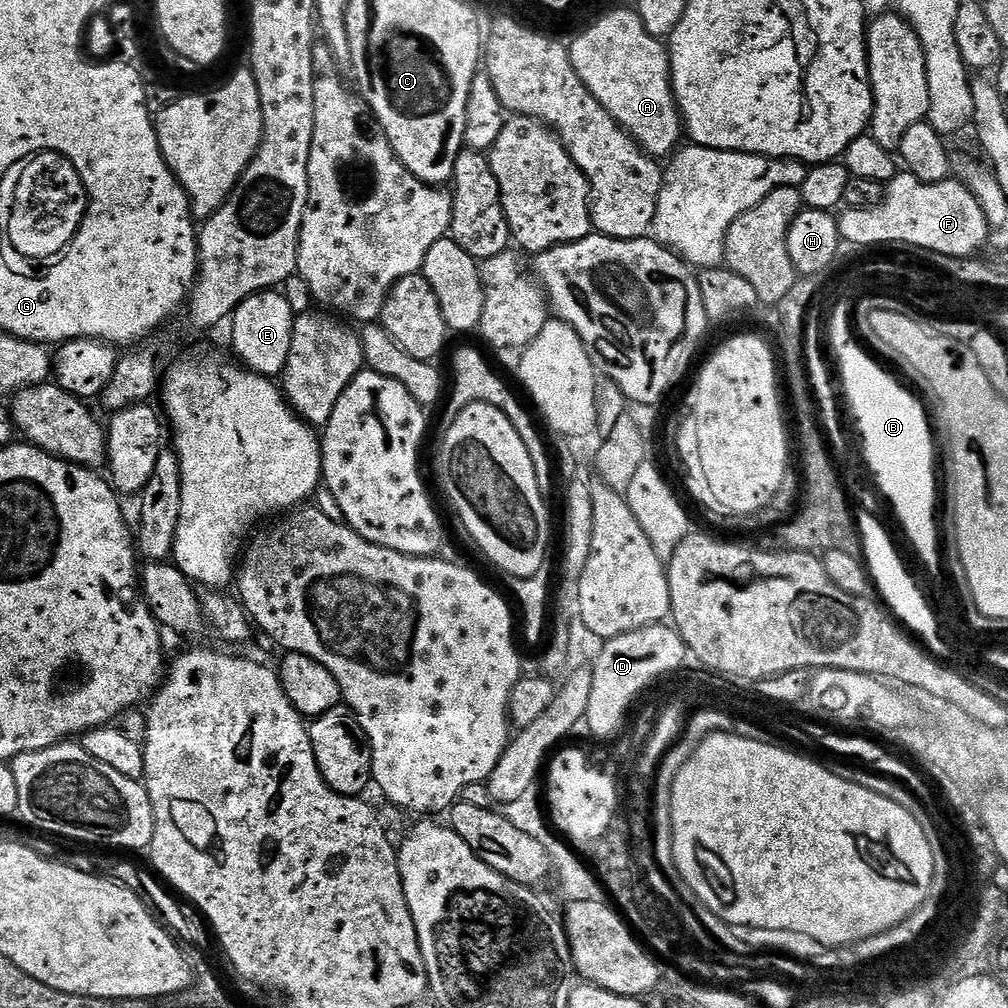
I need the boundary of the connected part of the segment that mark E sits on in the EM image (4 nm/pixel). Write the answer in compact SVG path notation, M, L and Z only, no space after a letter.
M283 291L256 292L245 298L230 317L232 348L236 351L235 359L260 376L279 377L290 358L296 317Z

